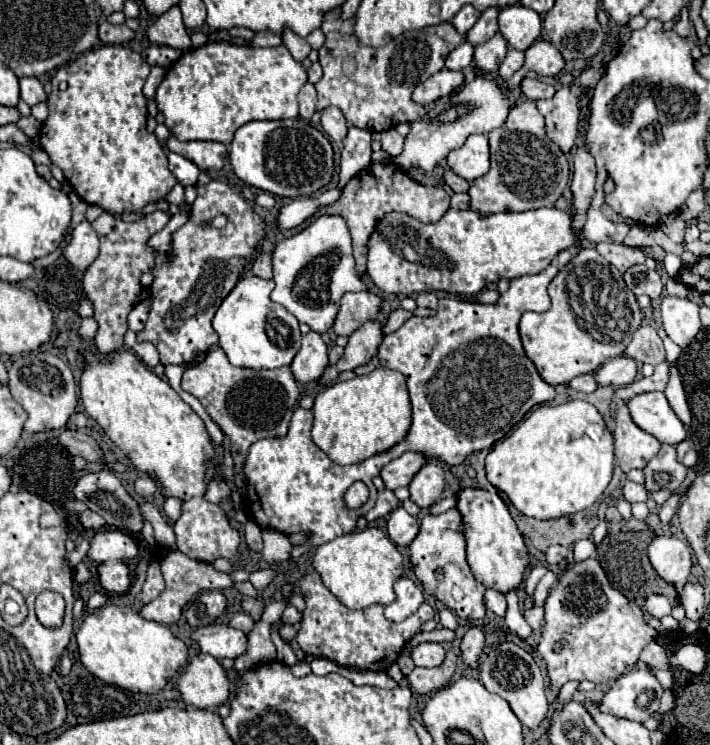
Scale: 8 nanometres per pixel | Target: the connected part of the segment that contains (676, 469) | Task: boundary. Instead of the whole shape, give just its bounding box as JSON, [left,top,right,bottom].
[644,445,686,493]

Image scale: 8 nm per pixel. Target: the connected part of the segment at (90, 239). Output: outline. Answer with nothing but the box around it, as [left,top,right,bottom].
[64,221,98,271]

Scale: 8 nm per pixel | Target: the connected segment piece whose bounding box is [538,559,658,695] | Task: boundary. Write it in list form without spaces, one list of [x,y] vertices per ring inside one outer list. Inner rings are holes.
[[[596,559],[562,567],[560,581],[546,601],[546,625],[538,645],[546,661],[550,693],[558,695],[562,685],[574,679],[596,679],[596,675],[604,679],[604,683],[618,679],[638,663],[642,647],[656,639],[656,635],[658,633],[644,621],[642,609],[612,589]],[[556,641],[564,643],[560,653],[552,651]]]

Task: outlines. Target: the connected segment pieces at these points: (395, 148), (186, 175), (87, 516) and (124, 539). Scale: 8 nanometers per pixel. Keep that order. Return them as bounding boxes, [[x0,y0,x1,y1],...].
[[382,129,402,157],[168,153,200,185],[80,511,106,529],[88,531,138,593]]

